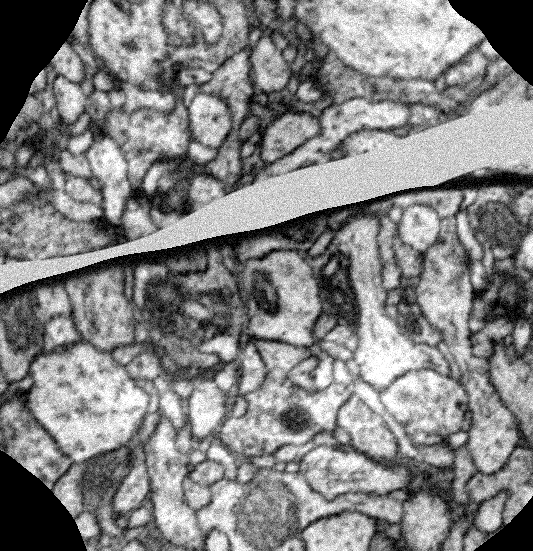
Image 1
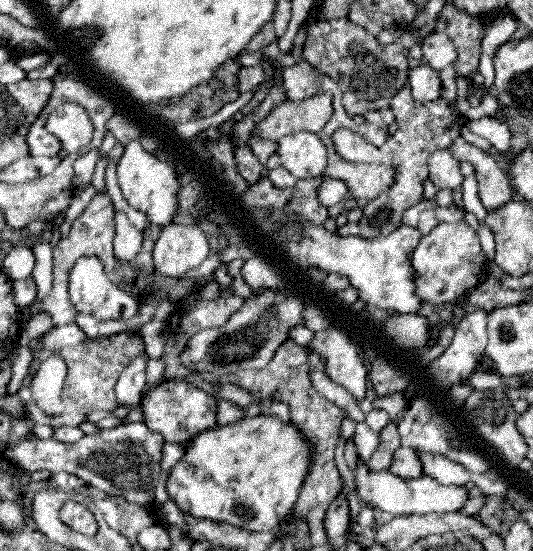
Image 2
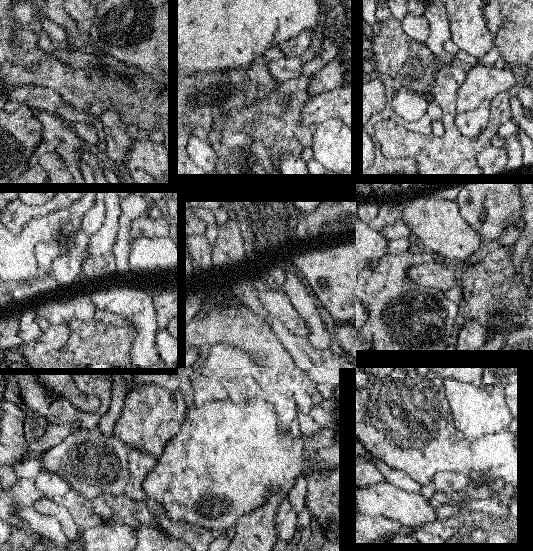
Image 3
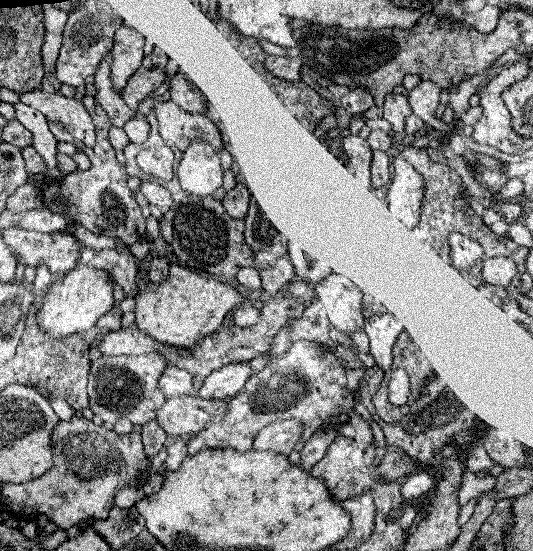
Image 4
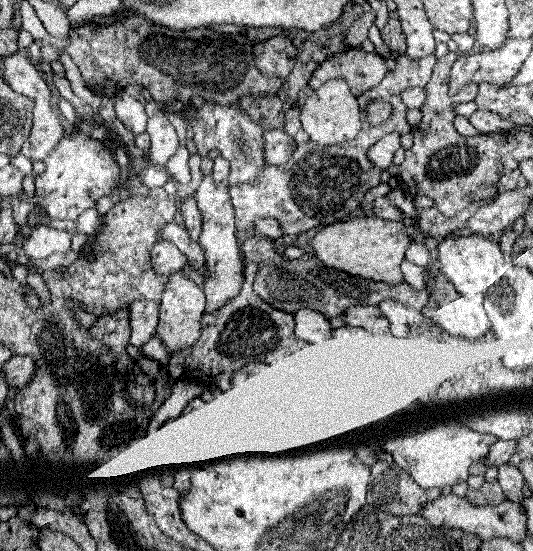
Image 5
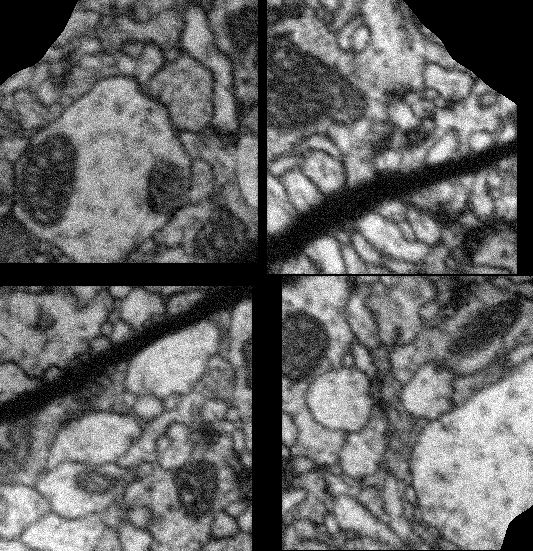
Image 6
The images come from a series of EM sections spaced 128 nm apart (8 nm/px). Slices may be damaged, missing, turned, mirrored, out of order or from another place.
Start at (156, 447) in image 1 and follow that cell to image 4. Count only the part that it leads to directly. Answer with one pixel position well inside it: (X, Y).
(87, 549)

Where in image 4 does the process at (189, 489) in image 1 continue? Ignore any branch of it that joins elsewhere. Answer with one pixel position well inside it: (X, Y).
(122, 525)

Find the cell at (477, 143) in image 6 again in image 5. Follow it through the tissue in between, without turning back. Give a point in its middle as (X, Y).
(4, 232)

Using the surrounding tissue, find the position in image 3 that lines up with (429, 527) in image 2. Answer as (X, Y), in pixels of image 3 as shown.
(376, 526)

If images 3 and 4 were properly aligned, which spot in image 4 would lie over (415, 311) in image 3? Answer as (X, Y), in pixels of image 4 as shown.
(122, 380)

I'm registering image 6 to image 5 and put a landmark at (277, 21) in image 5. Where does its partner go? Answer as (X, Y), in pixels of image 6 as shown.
(453, 422)

